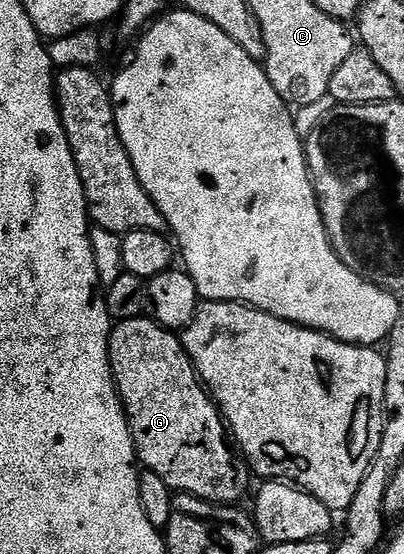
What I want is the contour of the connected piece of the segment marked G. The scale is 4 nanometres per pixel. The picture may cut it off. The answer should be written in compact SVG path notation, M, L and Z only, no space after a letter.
M151 316L135 317L113 324L108 335L108 358L112 364L116 392L124 405L124 414L128 417L128 426L136 444L139 464L161 477L173 494L213 501L216 505L240 503L248 489L248 463L230 440L226 422L202 384L196 366L184 349L183 340L173 330L163 329Z

